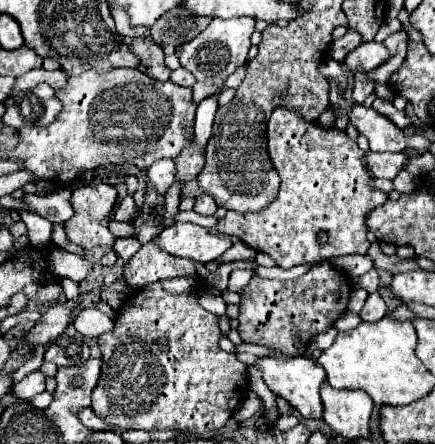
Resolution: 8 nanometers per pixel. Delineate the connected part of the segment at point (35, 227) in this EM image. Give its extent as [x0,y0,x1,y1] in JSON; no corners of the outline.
[19,210,51,246]

